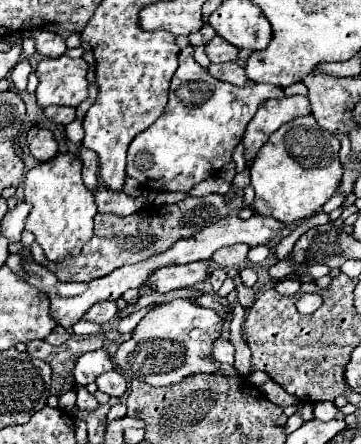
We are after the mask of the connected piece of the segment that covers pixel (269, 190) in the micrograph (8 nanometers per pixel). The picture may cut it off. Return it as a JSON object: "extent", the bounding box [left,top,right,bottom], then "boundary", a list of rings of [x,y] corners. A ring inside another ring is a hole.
{"extent":[252,116,342,224],"boundary":[[[300,116],[282,124],[270,134],[252,164],[252,188],[256,190],[256,212],[272,216],[284,224],[300,222],[322,210],[324,202],[336,192],[342,166],[338,158],[340,142],[318,128],[314,116]]]}

